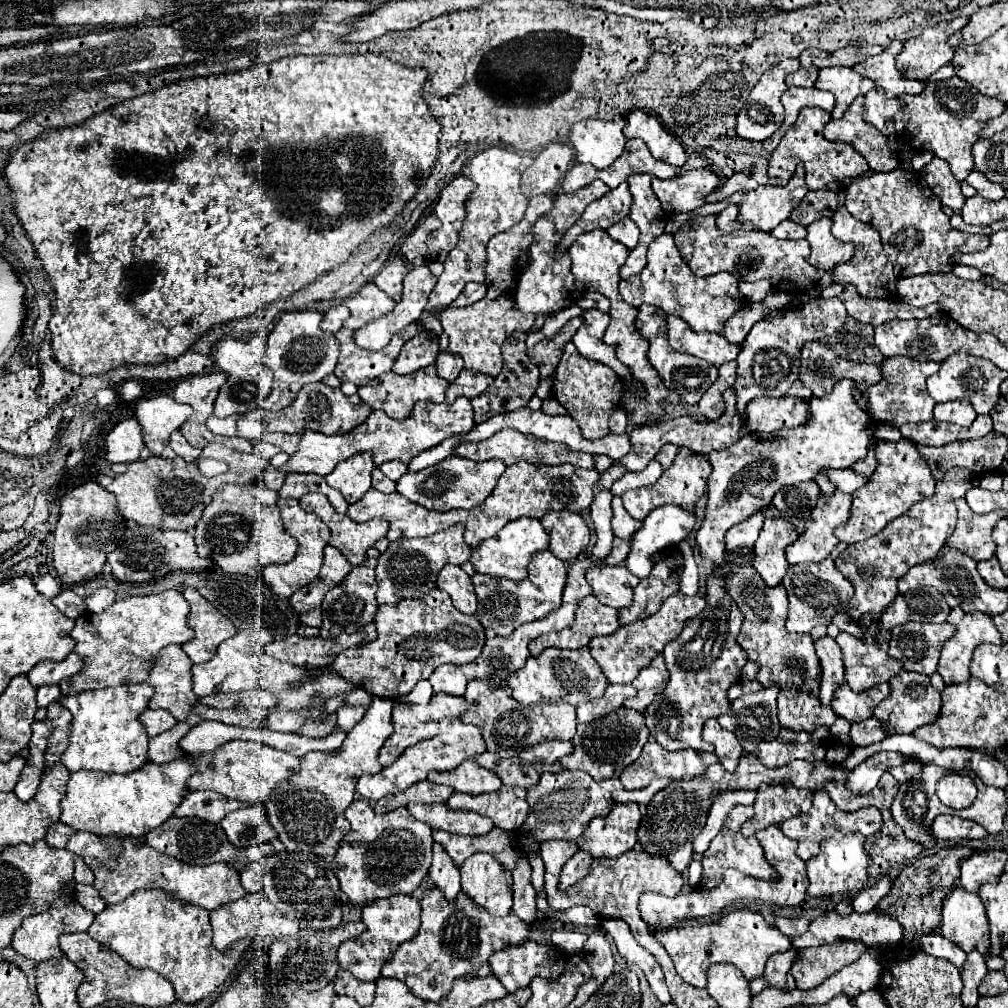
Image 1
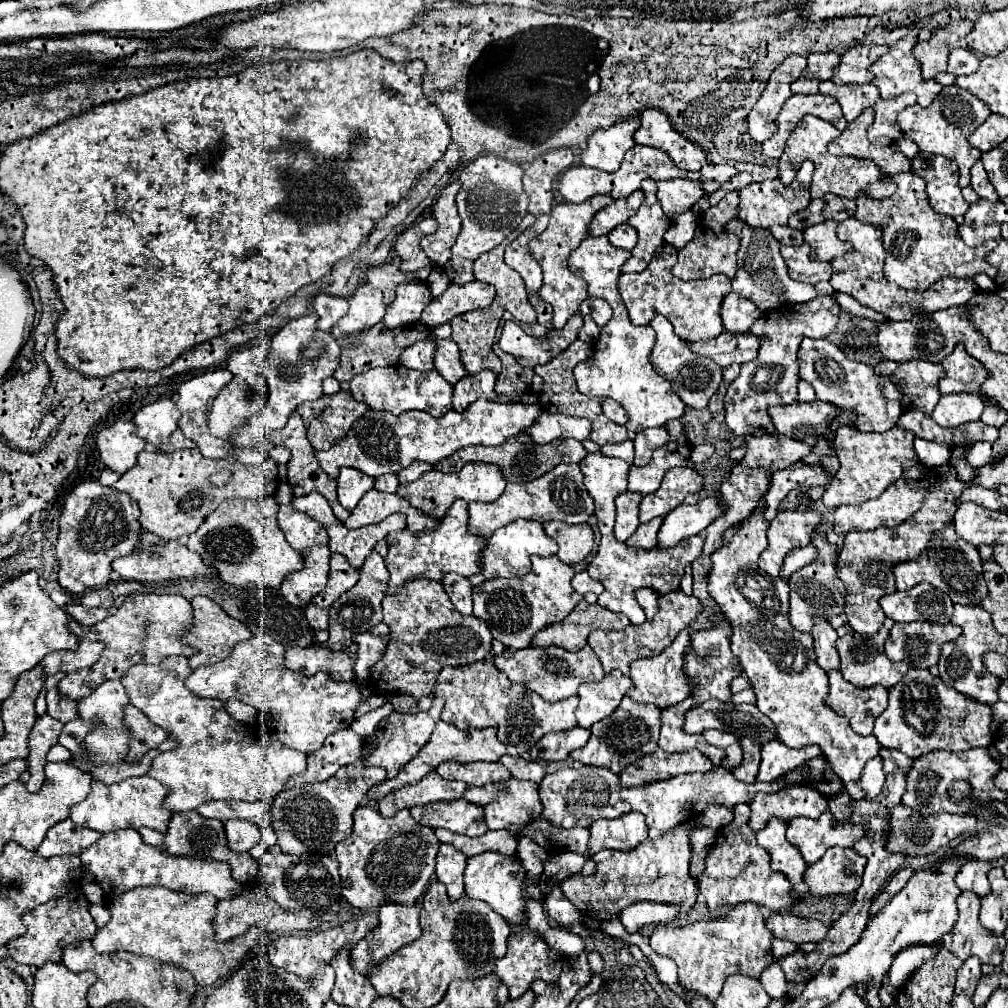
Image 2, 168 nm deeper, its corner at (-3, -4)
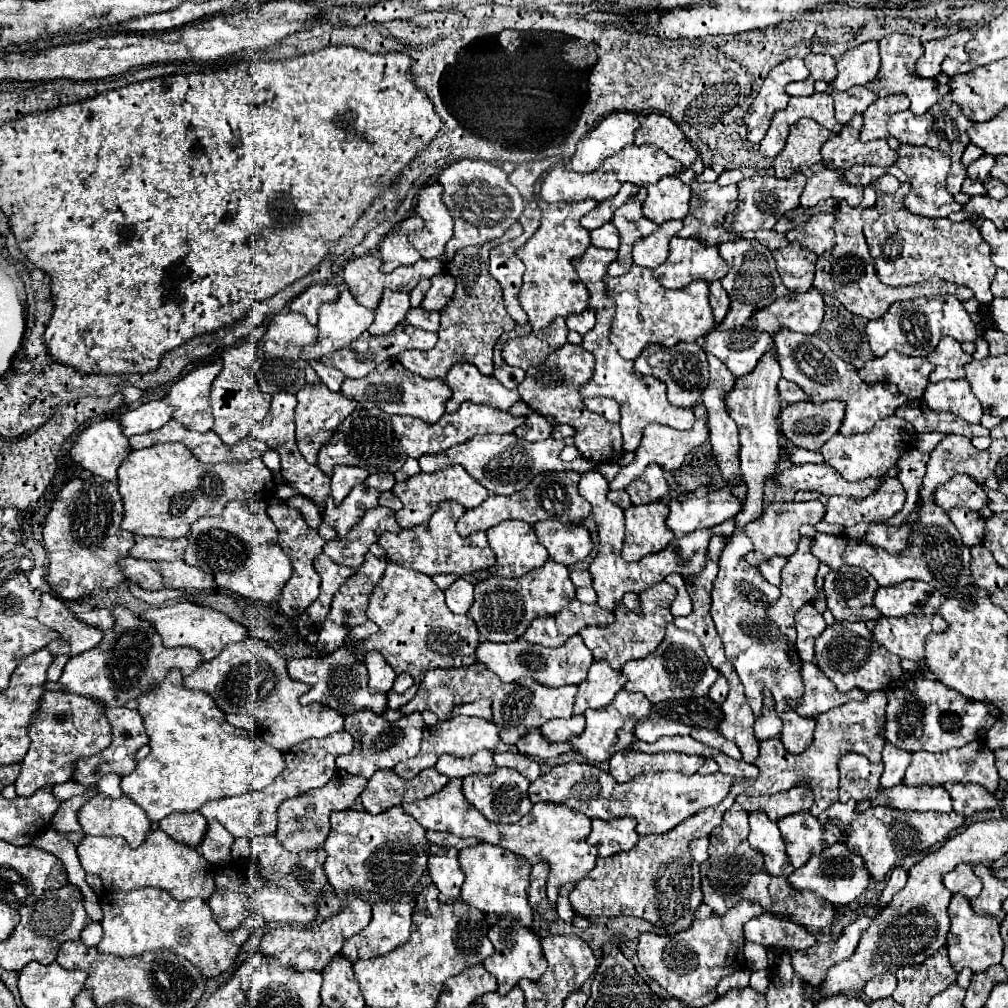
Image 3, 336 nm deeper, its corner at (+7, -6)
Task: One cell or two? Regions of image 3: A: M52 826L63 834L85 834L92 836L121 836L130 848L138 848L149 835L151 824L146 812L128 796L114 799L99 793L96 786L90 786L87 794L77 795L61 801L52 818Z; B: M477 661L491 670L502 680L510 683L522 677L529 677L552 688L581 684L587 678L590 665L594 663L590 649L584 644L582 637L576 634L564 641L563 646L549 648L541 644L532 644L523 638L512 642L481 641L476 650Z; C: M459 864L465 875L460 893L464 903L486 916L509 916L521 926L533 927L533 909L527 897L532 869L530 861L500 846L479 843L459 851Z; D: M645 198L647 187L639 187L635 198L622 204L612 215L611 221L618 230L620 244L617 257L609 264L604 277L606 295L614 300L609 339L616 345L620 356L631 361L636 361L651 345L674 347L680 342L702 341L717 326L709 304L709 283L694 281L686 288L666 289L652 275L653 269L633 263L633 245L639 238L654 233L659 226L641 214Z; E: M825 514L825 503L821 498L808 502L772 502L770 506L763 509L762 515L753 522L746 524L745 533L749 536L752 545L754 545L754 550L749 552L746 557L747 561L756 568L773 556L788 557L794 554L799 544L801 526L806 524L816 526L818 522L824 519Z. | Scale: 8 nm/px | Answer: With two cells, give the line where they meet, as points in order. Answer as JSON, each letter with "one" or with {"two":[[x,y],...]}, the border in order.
{"A":{"two":[[99,793],[94,794],[76,812],[77,822],[84,833]]},"B":"one","C":"one","D":{"two":[[633,263],[620,275],[606,276]]},"E":"one"}

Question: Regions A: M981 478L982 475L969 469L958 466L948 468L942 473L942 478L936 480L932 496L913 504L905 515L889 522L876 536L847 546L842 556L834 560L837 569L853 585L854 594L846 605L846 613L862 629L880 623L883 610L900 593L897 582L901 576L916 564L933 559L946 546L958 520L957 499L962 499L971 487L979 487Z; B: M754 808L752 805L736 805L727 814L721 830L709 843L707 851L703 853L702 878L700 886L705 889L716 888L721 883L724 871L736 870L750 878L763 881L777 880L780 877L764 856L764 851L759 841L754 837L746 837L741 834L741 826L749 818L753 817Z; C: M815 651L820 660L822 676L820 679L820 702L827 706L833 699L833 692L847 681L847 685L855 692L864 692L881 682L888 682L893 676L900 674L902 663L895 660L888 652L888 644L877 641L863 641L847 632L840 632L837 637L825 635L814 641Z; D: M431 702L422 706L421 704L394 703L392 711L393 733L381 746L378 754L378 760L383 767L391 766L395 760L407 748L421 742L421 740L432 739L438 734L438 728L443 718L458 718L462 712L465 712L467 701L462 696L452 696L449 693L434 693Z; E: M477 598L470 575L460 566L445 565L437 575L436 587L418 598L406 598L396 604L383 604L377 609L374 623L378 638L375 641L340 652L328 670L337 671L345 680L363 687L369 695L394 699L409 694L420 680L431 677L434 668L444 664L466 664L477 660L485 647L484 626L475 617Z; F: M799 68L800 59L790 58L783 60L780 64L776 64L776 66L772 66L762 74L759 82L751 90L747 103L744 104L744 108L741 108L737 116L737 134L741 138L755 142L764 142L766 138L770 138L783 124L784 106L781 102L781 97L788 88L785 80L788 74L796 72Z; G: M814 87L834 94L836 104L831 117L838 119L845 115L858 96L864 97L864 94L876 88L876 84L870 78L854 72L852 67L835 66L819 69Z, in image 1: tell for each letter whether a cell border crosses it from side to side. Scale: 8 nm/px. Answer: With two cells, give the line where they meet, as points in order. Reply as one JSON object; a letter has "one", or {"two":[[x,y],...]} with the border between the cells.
{"A":"one","B":"one","C":{"two":[[834,637],[841,652],[845,680]]},"D":"one","E":{"two":[[435,587],[445,591],[450,597],[451,602],[462,613],[473,615]]},"F":"one","G":"one"}

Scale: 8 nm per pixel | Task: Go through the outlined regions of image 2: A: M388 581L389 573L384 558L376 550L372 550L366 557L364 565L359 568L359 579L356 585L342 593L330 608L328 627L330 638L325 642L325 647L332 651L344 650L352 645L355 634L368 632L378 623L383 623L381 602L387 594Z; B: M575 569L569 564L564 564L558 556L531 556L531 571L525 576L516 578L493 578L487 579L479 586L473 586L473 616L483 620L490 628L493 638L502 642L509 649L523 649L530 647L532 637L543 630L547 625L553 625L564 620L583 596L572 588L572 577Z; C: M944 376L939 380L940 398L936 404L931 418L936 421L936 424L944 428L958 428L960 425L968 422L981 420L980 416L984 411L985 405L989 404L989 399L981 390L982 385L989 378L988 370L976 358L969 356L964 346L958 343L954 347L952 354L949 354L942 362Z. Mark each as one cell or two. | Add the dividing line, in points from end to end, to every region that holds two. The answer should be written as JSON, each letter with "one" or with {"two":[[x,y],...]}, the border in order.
{"A":"one","B":"one","C":{"two":[[941,395],[945,393],[973,393],[985,404]]}}

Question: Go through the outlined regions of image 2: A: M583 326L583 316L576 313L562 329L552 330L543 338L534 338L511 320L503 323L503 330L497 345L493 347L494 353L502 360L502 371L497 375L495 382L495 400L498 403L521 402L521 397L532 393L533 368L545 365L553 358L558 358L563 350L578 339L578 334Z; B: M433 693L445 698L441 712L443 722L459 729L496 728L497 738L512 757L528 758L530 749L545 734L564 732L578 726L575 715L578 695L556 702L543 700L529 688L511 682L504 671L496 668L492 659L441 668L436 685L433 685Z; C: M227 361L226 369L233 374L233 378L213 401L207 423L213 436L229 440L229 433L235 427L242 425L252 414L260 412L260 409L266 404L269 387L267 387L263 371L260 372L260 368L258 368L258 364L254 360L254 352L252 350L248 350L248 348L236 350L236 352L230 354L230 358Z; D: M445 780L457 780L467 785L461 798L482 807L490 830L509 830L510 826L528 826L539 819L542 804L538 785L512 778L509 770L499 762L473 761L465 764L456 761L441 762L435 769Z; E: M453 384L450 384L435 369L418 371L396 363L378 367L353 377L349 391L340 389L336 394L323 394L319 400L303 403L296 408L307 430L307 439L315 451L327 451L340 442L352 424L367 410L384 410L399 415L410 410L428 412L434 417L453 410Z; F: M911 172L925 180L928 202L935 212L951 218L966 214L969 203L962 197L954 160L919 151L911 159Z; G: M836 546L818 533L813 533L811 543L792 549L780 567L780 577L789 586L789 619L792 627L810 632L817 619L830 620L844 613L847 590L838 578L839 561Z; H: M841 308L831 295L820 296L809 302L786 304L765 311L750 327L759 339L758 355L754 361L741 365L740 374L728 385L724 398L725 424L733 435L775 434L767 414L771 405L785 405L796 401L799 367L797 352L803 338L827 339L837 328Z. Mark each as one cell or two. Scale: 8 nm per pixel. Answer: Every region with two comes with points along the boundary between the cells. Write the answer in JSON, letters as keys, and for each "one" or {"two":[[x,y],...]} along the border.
{"A":{"two":[[496,345],[510,353],[520,364],[532,369]]},"B":"one","C":"one","D":{"two":[[510,777],[501,782],[487,783],[480,786],[467,786]]},"E":{"two":[[349,390],[355,399],[363,401],[369,408]]},"F":"one","G":{"two":[[811,542],[816,548],[815,557],[809,563],[796,570],[787,580]]},"H":"one"}

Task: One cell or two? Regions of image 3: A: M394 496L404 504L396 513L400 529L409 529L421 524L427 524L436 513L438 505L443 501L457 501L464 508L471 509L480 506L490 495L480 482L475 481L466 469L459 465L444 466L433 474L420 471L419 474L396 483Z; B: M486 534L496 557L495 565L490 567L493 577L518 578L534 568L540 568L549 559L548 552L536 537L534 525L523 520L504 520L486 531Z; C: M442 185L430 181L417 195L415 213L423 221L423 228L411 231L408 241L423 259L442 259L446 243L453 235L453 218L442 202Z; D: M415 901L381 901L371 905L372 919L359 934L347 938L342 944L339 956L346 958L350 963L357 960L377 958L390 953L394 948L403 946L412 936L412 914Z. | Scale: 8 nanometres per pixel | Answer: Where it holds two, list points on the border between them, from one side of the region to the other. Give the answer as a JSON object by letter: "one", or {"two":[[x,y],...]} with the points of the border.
{"A":"one","B":"one","C":"one","D":"one"}

